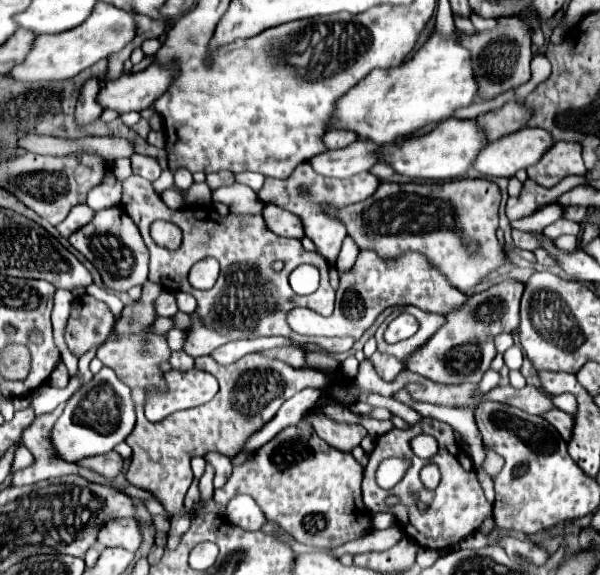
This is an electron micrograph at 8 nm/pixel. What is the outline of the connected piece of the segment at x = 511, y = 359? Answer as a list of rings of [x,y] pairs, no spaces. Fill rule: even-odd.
[[[513,345],[507,353],[503,353],[503,359],[505,359],[505,365],[509,369],[521,369],[521,365],[523,365],[523,351],[517,345]]]

